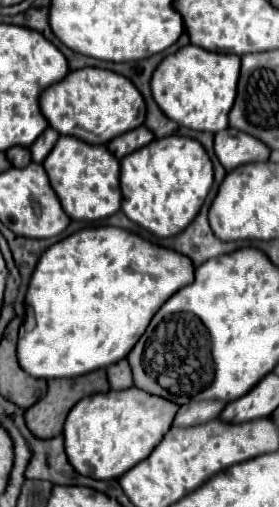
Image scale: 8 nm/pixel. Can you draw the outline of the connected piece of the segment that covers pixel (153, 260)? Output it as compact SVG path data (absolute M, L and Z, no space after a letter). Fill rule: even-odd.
M85 228L63 238L43 252L43 258L39 258L31 276L25 302L35 326L19 328L19 364L33 378L71 378L111 366L111 362L117 362L131 352L153 314L169 300L169 296L193 280L193 272L195 266L191 258L171 248L151 244L139 234L123 228Z

